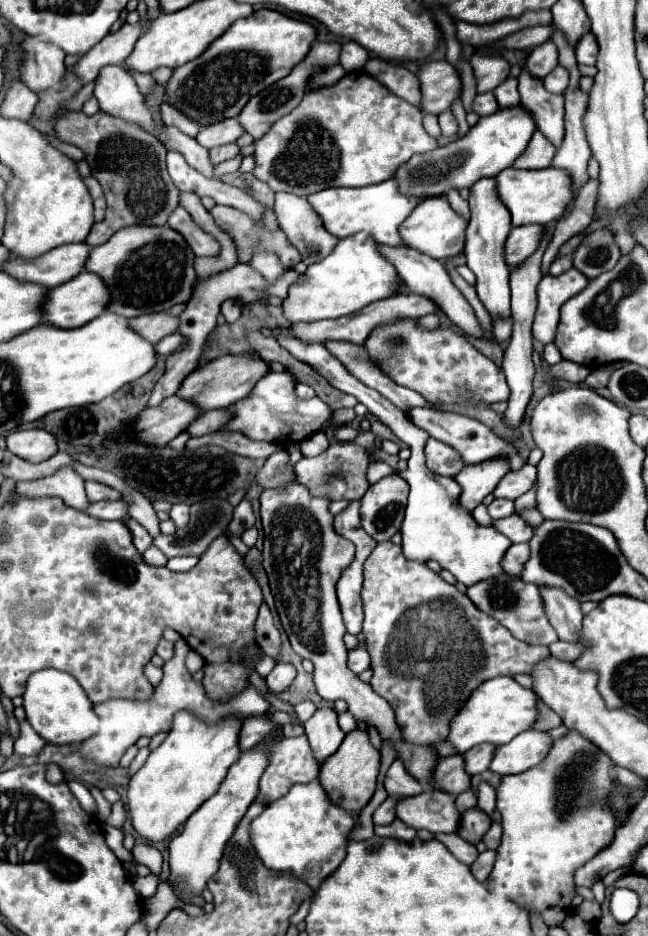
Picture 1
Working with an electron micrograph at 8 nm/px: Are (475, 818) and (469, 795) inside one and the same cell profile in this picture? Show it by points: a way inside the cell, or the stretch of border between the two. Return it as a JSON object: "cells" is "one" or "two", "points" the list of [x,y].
{"cells":"two","points":[[460,814],[463,814],[465,813],[465,811],[468,811],[469,809],[472,809],[473,807],[477,806]]}

